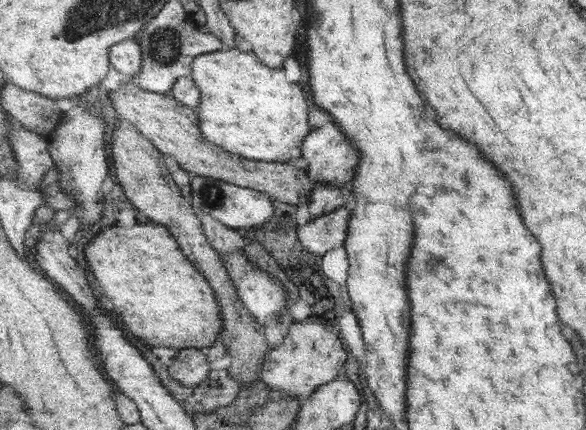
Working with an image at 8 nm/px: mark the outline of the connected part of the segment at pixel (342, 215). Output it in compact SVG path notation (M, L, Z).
M344 206L314 218L312 222L297 225L301 244L312 255L320 257L324 257L330 250L345 246L351 215L350 206Z

